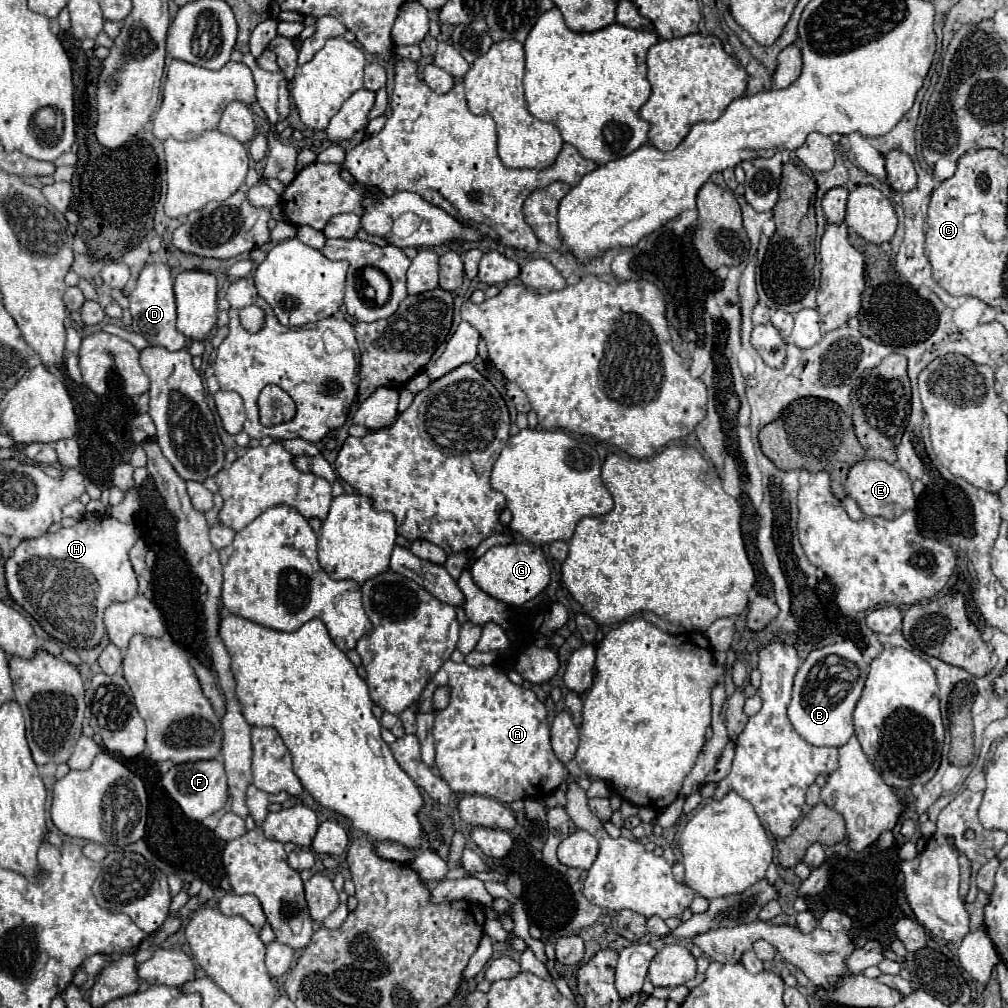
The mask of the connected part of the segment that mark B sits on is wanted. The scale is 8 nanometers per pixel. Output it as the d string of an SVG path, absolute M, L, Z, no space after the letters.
M851 640L811 650L803 666L797 670L793 700L789 704L789 720L797 734L813 746L843 746L853 736L851 716L861 698L867 672L869 664Z

